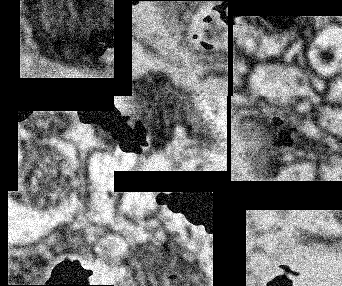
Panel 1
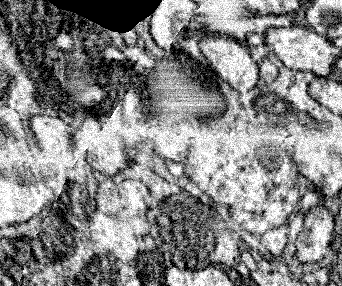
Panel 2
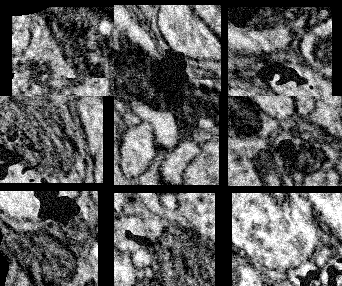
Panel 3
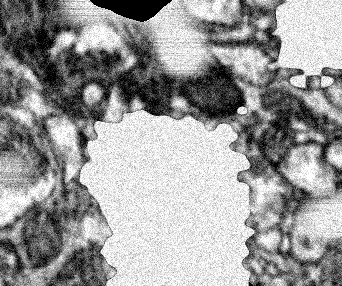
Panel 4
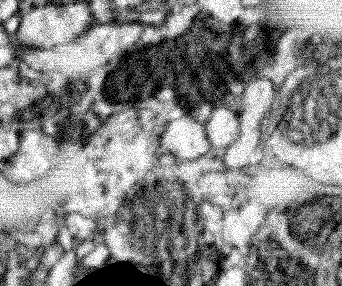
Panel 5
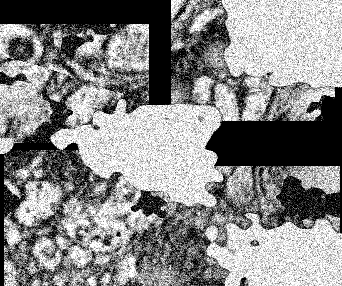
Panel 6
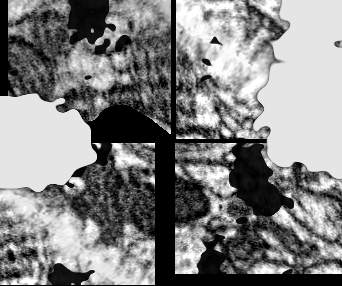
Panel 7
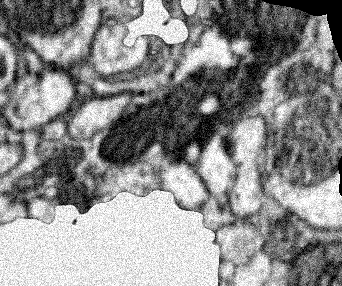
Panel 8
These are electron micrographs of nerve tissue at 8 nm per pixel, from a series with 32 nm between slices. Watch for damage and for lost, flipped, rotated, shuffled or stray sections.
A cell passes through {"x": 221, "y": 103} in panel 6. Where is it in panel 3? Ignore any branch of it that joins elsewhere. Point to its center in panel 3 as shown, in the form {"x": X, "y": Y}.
{"x": 139, "y": 152}

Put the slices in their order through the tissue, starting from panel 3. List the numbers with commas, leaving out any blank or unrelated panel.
3, 6, 2, 7, 4, 8, 1, 5

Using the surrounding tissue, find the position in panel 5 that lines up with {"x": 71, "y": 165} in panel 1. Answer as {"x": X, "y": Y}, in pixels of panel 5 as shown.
{"x": 288, "y": 90}

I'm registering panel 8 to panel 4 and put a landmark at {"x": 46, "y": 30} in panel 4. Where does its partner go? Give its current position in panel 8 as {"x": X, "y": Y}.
{"x": 256, "y": 33}

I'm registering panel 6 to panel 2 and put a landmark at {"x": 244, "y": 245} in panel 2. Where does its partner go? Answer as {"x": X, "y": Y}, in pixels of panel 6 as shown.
{"x": 109, "y": 265}

